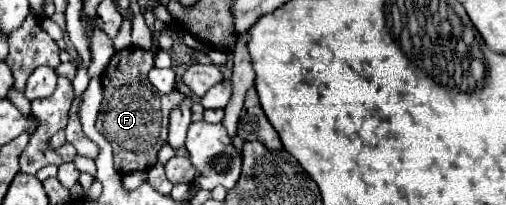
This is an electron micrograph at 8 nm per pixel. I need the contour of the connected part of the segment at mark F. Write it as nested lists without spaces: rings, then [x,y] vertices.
[[[131,46],[127,50],[115,52],[109,66],[101,74],[103,102],[97,116],[97,130],[111,142],[115,154],[115,170],[119,174],[149,170],[155,166],[157,152],[167,142],[169,114],[185,100],[183,92],[159,94],[151,86],[147,72],[153,68],[153,60],[155,52]]]

